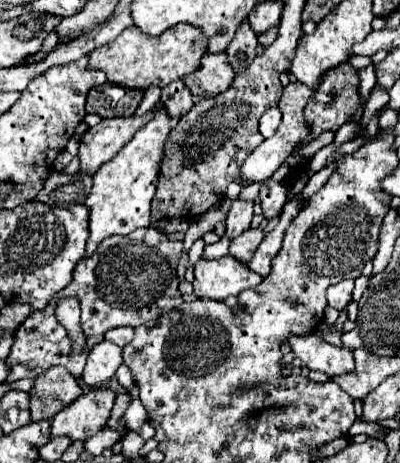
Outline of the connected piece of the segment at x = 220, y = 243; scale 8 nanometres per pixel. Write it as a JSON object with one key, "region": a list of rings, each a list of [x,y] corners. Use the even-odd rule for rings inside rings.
{"region":[[[223,235],[216,243],[206,245],[201,256],[201,259],[215,260],[229,253],[230,240]]]}

